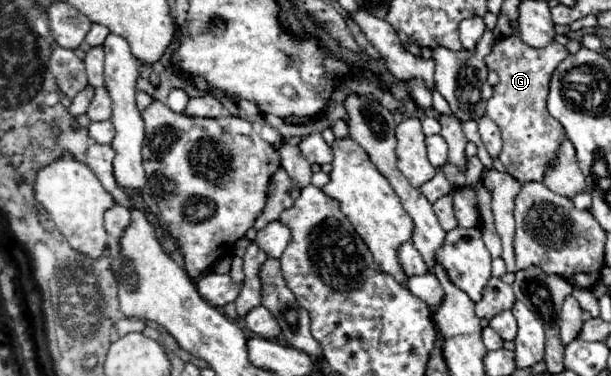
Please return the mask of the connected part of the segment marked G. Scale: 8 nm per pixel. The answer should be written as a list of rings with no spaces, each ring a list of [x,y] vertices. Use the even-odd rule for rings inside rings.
[[[509,35],[495,41],[493,51],[485,57],[487,67],[495,69],[499,75],[499,83],[493,87],[493,97],[487,103],[487,117],[501,129],[503,149],[499,159],[507,173],[511,173],[519,183],[543,181],[545,171],[549,171],[557,159],[561,143],[567,139],[561,123],[547,111],[551,73],[567,55],[567,47],[557,41],[543,49],[533,49],[517,35]]]

